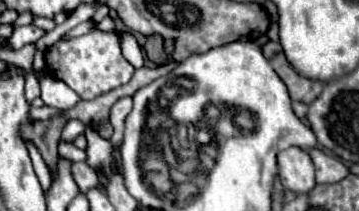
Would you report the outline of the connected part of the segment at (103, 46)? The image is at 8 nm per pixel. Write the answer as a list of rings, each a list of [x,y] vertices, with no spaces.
[[[92,30],[80,38],[58,40],[45,52],[45,62],[49,72],[58,80],[66,82],[82,100],[92,100],[104,92],[110,92],[132,78],[132,64],[122,56],[118,36],[114,32]]]

